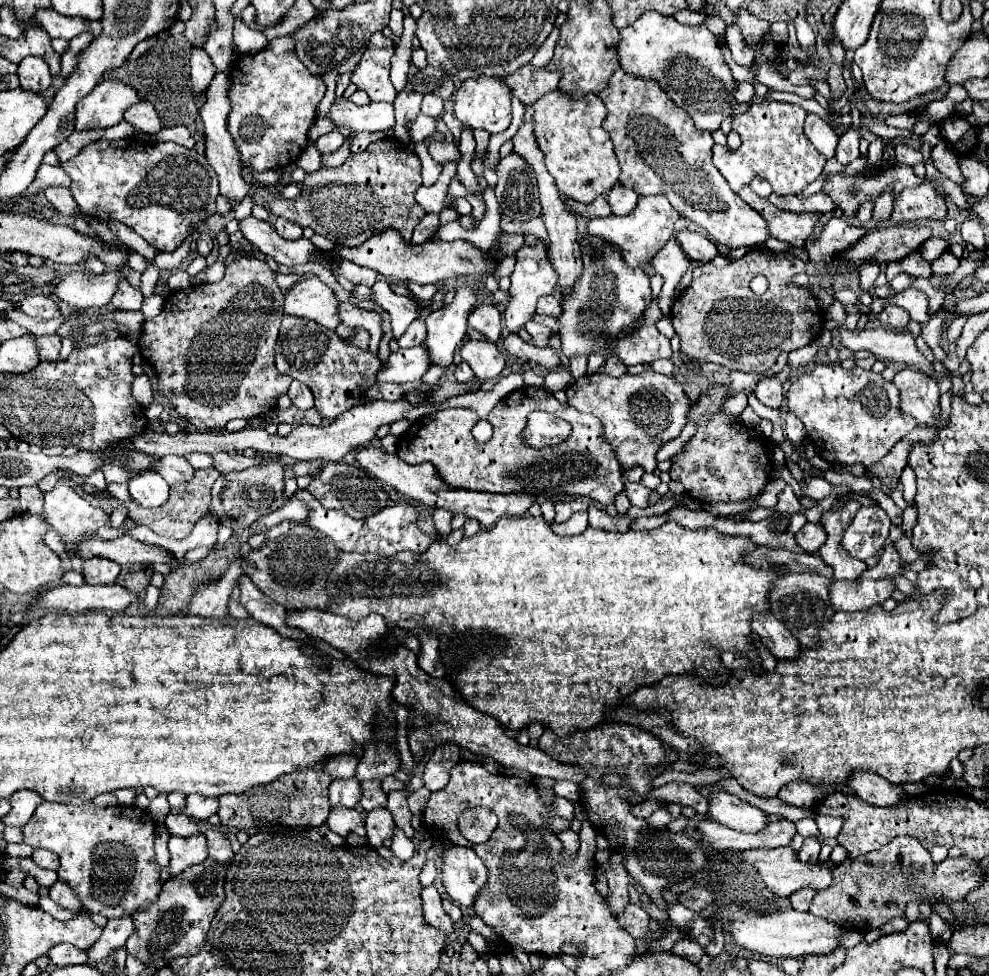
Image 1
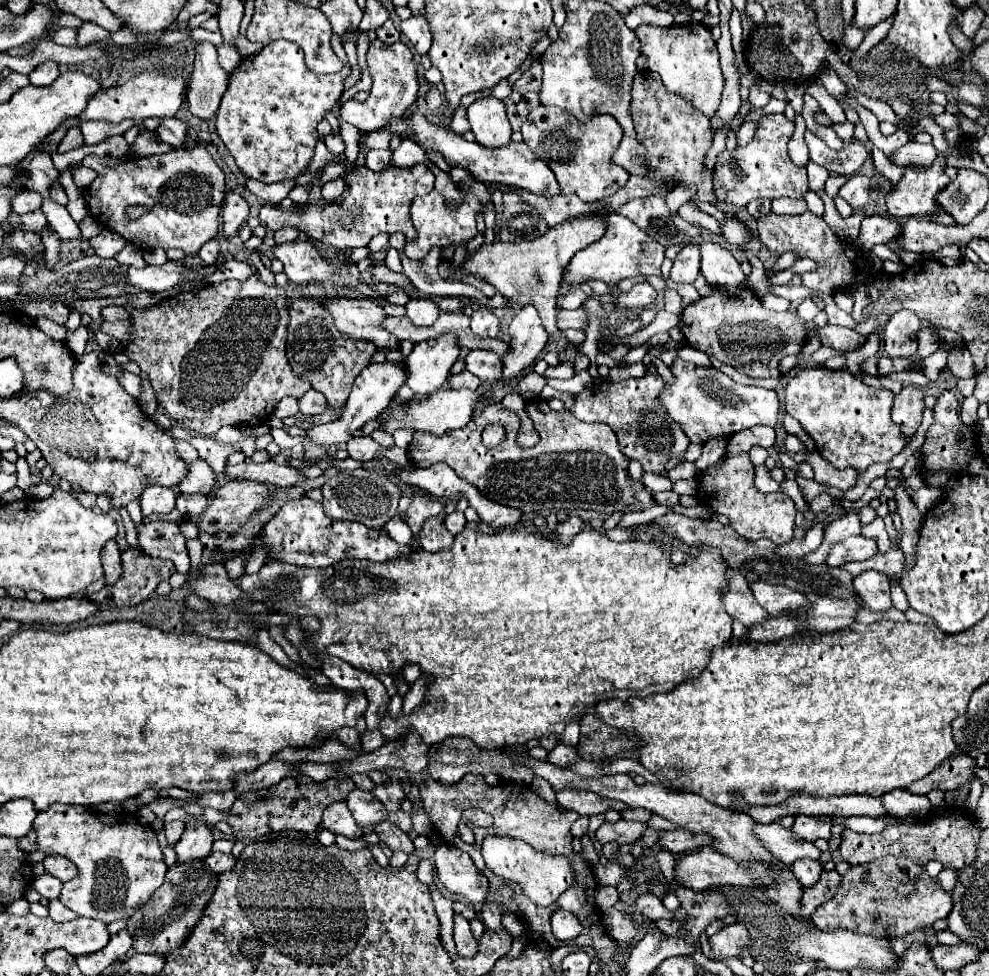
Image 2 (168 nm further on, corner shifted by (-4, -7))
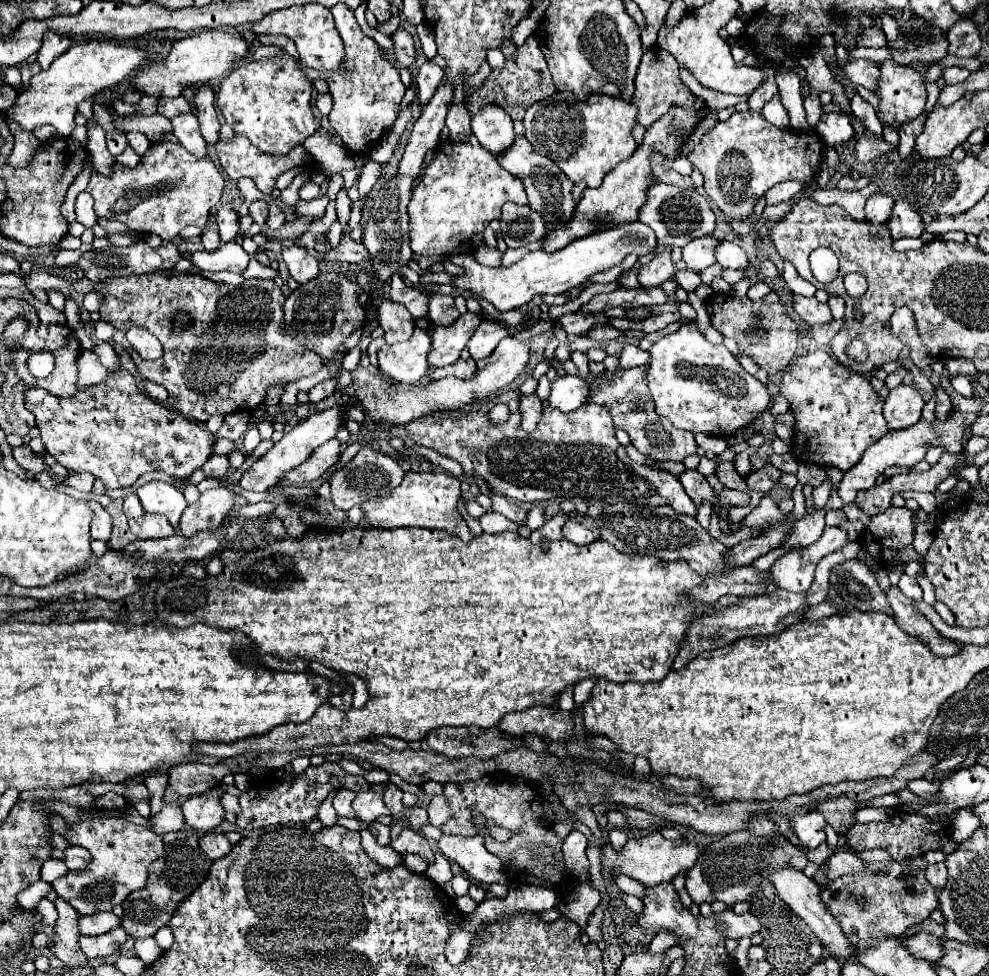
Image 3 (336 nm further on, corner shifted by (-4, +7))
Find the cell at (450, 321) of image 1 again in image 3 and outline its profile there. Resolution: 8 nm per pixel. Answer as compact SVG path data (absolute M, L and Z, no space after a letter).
M415 327L409 341L379 349L379 367L395 383L419 383L431 369L427 365L429 351L431 331Z

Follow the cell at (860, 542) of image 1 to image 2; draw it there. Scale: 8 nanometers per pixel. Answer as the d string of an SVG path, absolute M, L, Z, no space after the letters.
M857 535L857 537L849 537L841 543L833 543L825 565L827 567L843 567L845 563L851 563L851 561L871 559L875 553L877 553L877 543L873 539Z

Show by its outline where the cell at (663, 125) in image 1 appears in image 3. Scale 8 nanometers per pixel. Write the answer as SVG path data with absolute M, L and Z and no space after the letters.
M649 49L643 53L643 59L637 69L633 103L637 107L637 123L643 127L651 127L655 121L659 121L659 117L669 113L675 105L695 109L695 105L703 105L705 99L693 95L693 91L689 87L685 87L685 83L679 77L679 65L677 65L675 57L671 57L665 51L659 51L659 49Z

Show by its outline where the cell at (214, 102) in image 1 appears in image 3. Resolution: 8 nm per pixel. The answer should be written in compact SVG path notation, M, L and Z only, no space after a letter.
M231 203L221 205L221 209L217 211L217 225L219 225L219 235L221 235L223 243L233 241L237 237L237 233L239 233L239 215L233 209Z

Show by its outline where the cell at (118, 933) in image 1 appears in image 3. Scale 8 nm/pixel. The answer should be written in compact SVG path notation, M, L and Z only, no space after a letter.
M123 927L113 929L111 933L97 935L97 937L79 937L79 947L87 955L87 959L95 957L107 957L115 953L127 939L127 933Z

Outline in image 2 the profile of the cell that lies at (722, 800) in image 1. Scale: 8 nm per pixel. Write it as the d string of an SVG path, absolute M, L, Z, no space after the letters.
M769 823L769 825L755 825L755 835L763 841L763 845L781 861L795 863L799 859L819 859L821 851L815 847L813 841L797 837L791 829L785 829L783 825Z

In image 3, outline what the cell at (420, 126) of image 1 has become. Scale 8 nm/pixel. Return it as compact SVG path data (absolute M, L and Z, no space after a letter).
M515 137L511 149L507 149L507 153L501 153L497 157L497 161L503 169L507 169L511 175L515 175L523 181L527 197L529 197L529 207L533 211L537 211L539 215L543 215L543 219L549 225L571 219L573 207L575 207L575 201L571 197L573 183L563 175L563 171L559 171L559 167L549 157L545 157L541 153L535 153L533 145L525 137Z

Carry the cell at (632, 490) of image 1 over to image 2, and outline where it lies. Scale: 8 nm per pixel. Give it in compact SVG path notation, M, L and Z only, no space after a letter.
M675 491L657 493L655 495L655 503L657 505L665 505L665 507L675 507L675 505L679 505L679 493L675 493Z

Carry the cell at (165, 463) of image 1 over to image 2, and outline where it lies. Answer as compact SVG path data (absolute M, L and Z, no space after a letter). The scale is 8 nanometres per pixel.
M199 459L189 465L189 475L177 485L177 489L181 493L209 495L209 493L213 493L215 485L217 485L217 479L215 479L213 469L203 459Z

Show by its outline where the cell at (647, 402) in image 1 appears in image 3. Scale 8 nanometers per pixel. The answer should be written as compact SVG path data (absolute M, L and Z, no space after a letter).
M647 365L619 369L613 373L609 383L603 383L589 395L589 401L605 405L611 411L615 427L623 429L631 437L631 441L639 453L643 453L651 459L657 459L657 461L683 461L687 455L695 453L695 449L697 449L695 437L693 437L693 433L675 429L671 425L671 421L667 421L665 417L659 417L659 413L655 413L655 405L651 401L649 389L647 389L645 375L647 375Z

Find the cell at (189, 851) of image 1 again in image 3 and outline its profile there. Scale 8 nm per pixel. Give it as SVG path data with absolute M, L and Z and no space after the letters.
M211 789L203 795L197 797L189 797L181 809L185 815L185 823L195 829L195 831L213 831L225 817L225 809L221 807L219 799L221 799L221 791Z

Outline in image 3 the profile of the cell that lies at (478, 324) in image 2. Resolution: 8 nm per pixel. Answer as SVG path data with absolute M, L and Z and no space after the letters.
M465 313L461 315L453 325L449 327L435 327L433 329L433 347L429 353L429 365L431 367L445 367L459 359L461 351L473 337L475 329L481 325L483 317L477 313Z

